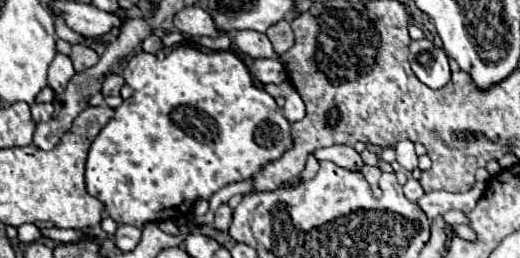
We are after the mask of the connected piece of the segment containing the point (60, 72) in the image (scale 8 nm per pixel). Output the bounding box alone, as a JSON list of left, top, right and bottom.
[49,53,75,93]

